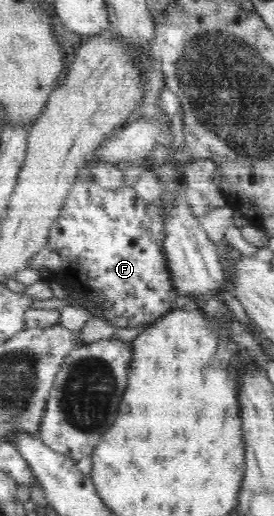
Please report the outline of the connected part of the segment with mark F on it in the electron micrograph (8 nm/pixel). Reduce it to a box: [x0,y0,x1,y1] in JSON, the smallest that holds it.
[28,177,176,328]

